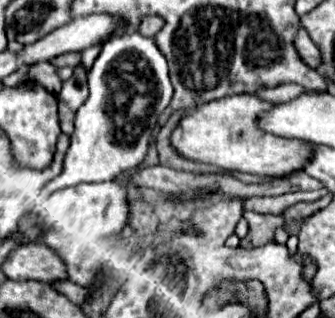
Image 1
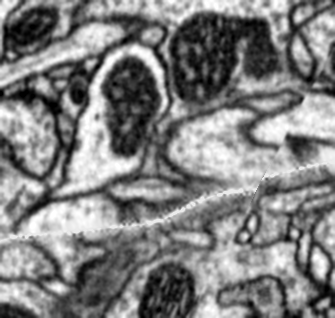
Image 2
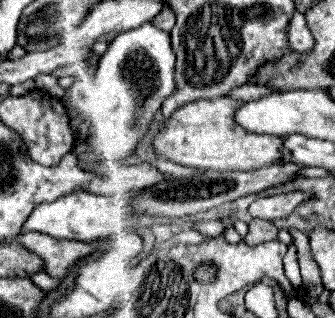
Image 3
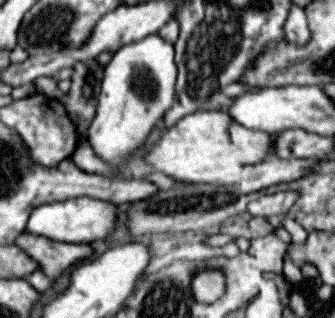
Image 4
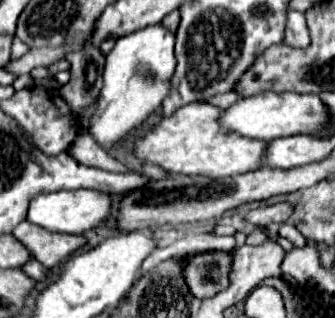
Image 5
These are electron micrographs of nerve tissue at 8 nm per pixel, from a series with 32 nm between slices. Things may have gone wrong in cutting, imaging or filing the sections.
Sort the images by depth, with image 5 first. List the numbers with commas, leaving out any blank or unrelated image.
5, 4, 3, 2, 1

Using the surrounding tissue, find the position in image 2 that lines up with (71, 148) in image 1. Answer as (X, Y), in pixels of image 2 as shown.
(69, 158)

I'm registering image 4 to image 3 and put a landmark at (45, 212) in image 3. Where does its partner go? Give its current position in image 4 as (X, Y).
(45, 216)

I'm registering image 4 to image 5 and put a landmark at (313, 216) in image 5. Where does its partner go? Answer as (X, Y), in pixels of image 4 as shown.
(312, 207)

